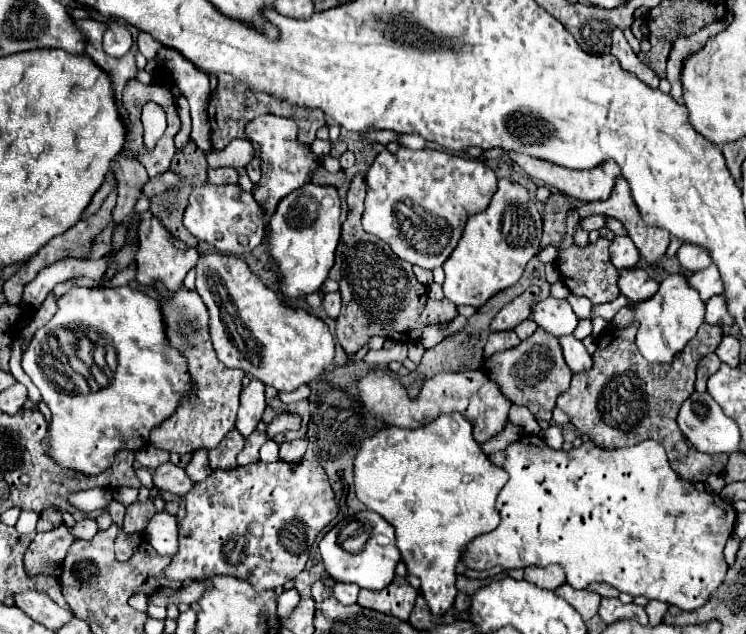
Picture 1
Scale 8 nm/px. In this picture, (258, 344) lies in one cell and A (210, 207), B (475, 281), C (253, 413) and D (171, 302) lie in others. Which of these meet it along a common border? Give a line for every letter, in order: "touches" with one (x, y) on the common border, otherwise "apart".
A: touches (226, 253)
B: apart
C: touches (259, 381)
D: touches (211, 338)

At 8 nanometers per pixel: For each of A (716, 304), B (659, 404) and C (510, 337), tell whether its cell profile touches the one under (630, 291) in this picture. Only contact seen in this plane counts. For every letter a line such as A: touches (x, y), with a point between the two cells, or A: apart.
A: apart
B: apart
C: apart

